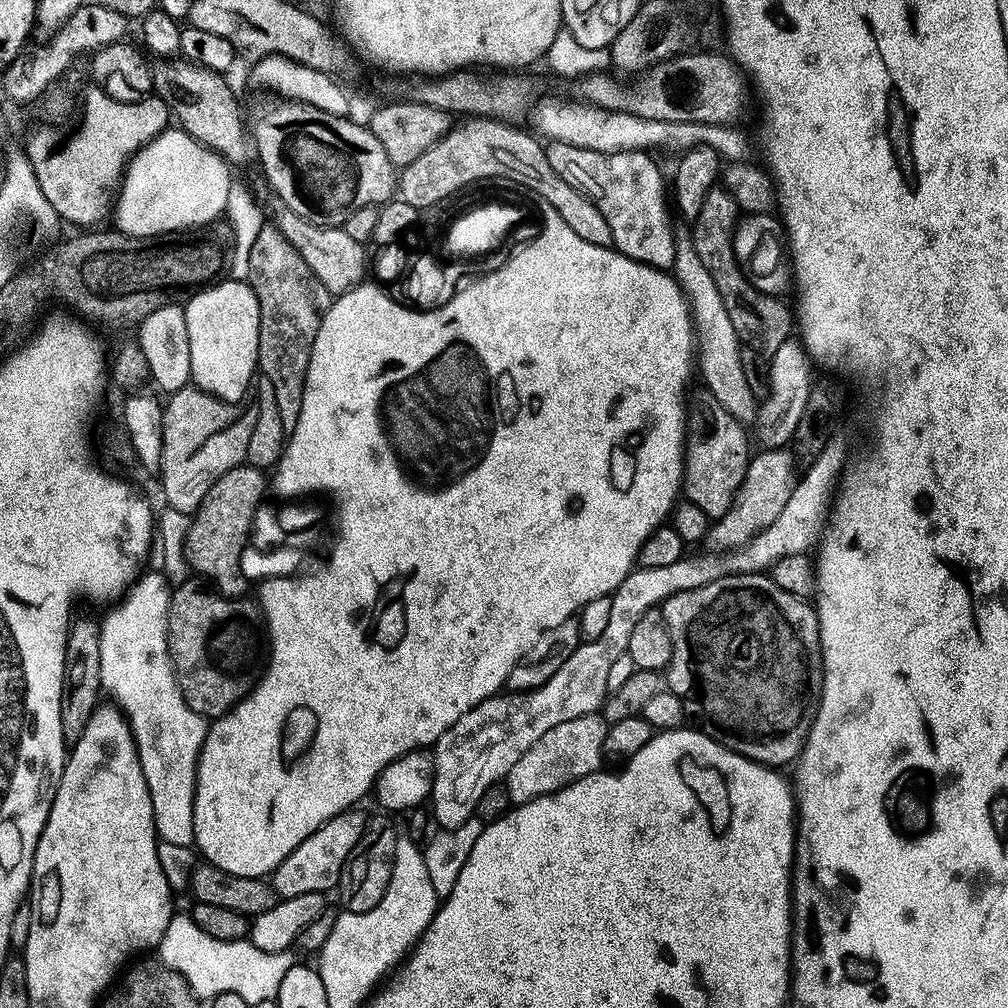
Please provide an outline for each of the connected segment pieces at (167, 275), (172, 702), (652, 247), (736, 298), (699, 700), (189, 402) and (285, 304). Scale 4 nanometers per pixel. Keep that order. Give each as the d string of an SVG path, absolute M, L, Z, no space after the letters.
M227 227L212 228L209 232L192 230L179 238L169 238L164 234L146 234L146 248L126 248L126 250L96 250L94 254L86 256L86 268L82 270L84 284L92 290L92 296L118 300L118 296L134 296L134 294L182 294L187 302L198 293L198 278L206 289L206 274L214 274L218 268L229 267L230 261L230 232Z
M143 571L121 602L113 607L115 609L103 619L101 618L99 623L101 689L105 693L110 692L116 698L115 703L121 708L131 726L143 776L150 790L157 837L176 846L191 847L195 843L193 800L196 793L196 766L209 725L205 717L191 710L189 704L185 702L180 684L177 682L176 672L173 670L168 644L171 589L171 581L163 571Z
M551 141L545 147L546 159L558 178L566 178L570 186L589 196L606 218L612 235L611 247L640 264L661 270L671 269L674 251L674 236L668 233L668 220L664 217L664 204L660 201L660 168L651 160L647 151L643 152L599 152L582 146L570 146L566 142Z
M713 186L702 202L702 210L698 210L698 218L691 221L690 239L694 250L698 250L698 258L702 258L702 266L710 270L710 278L714 278L718 294L722 294L726 314L730 314L730 322L741 345L752 347L759 355L771 358L774 350L793 335L794 314L789 305L787 308L783 304L780 296L767 296L742 278L732 250L732 231L736 228L737 219L738 209L730 194L723 187Z
M739 572L737 576L723 576L714 582L706 582L706 586L698 586L694 590L682 590L664 601L662 611L666 618L666 626L670 630L672 657L666 669L667 691L678 694L684 701L684 711L689 717L697 720L695 723L707 736L713 737L719 744L726 746L731 752L742 754L747 760L769 766L791 765L799 757L804 748L805 734L816 717L820 705L820 695L824 689L824 659L820 645L820 627L816 617L815 607L805 602L801 597L782 590L772 581L771 575L759 572Z
M185 386L171 393L164 404L162 418L162 462L158 479L164 491L164 500L169 509L185 514L194 514L206 498L206 490L226 474L226 470L234 470L234 466L245 463L248 459L246 446L250 446L250 433L254 431L254 422L258 418L255 399L248 398L243 402L232 403L220 400L208 392L195 386Z
M264 226L250 250L249 274L247 283L251 285L258 300L260 315L260 333L258 334L257 365L259 375L270 378L270 386L274 386L274 399L278 402L278 411L282 417L285 433L292 433L298 422L298 414L302 414L302 394L306 390L306 374L310 354L314 346L314 338L318 338L318 330L322 326L322 318L328 313L333 302L332 295L314 278L310 266L302 262L298 250L286 242L286 238L274 226Z

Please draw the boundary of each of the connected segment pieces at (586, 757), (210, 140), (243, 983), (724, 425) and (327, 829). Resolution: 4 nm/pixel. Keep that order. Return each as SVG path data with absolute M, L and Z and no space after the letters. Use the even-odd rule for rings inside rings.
M593 714L582 718L570 718L570 722L562 722L562 726L554 726L547 734L542 734L514 766L510 766L502 783L508 789L508 798L513 805L525 804L539 796L556 792L566 785L574 783L578 778L588 776L592 772L601 771L605 763L604 743L608 724L603 715Z
M178 61L170 73L157 71L153 75L155 93L168 101L169 111L183 131L190 133L200 144L217 152L229 165L244 164L250 160L250 140L246 135L246 120L240 117L240 108L223 73L210 71L197 64Z
M188 914L173 915L170 926L166 926L166 934L160 940L158 955L167 968L173 968L186 978L190 990L196 997L211 998L223 992L233 992L241 998L246 998L248 1005L277 999L282 978L298 963L297 953L292 950L267 952L258 950L258 946L254 946L248 938L243 940L210 938L210 934L198 930L198 926Z
M707 390L693 391L686 404L686 431L684 434L684 482L682 496L689 500L702 515L715 518L726 514L736 497L736 491L742 486L744 475L748 469L750 451L748 452L748 436L745 425L714 398L714 394Z
M349 810L330 818L314 834L306 838L284 861L271 873L272 889L280 898L294 898L298 894L314 894L315 892L331 893L340 882L342 866L346 866L346 858L350 858L350 850L358 846L358 838L362 838L366 823L365 813Z

